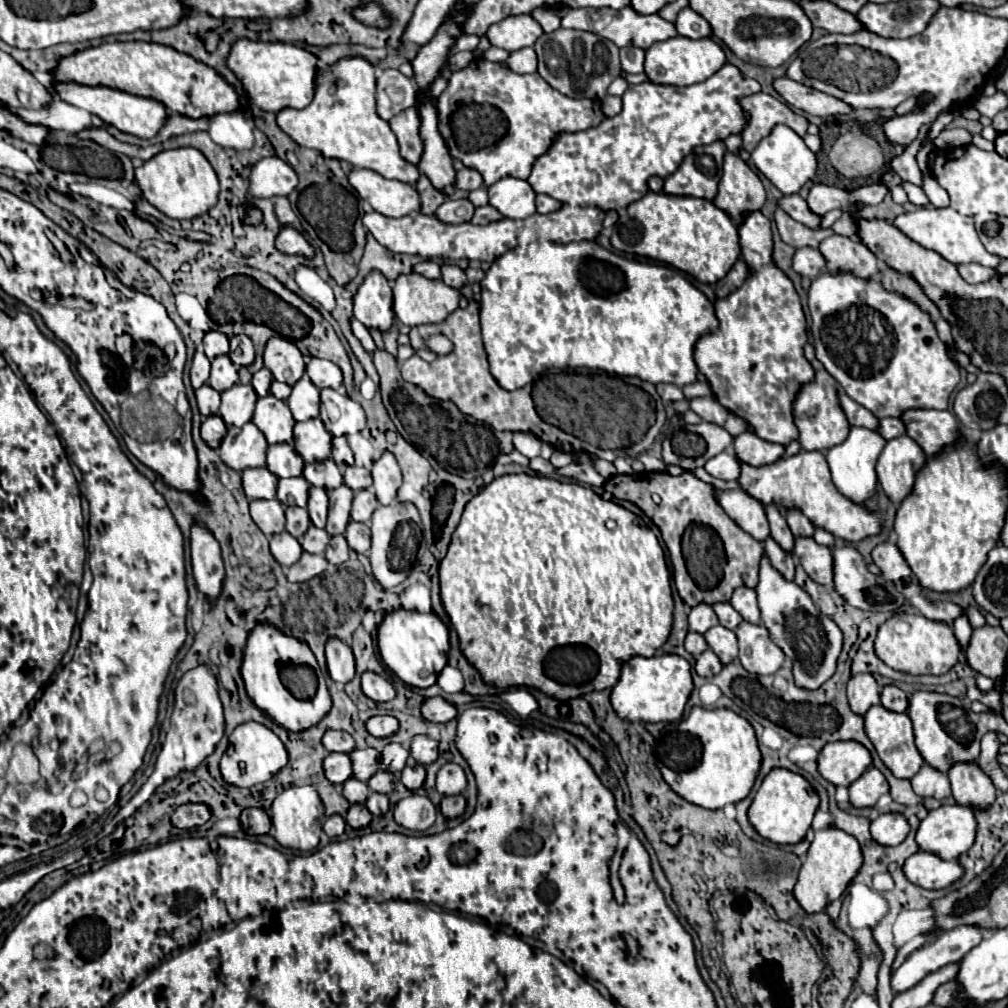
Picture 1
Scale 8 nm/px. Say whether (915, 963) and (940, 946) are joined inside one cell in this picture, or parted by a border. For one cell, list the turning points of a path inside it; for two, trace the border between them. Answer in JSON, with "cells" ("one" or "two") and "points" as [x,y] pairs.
{"cells":"one","points":[[927,951]]}

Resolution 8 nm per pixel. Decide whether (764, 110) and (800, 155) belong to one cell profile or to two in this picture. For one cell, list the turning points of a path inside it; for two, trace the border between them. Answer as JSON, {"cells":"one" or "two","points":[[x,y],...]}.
{"cells":"two","points":[[751,153],[780,124],[787,125],[787,127],[793,129],[797,135],[803,138]]}

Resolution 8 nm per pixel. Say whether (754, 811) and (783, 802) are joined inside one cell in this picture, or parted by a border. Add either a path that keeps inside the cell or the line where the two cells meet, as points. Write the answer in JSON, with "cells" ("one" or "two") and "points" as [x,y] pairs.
{"cells":"one","points":[[768,810]]}

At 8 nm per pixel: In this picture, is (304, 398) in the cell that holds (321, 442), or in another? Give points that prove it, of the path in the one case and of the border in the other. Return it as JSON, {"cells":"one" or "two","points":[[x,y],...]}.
{"cells":"two","points":[[296,422],[303,422],[308,421],[309,419],[319,418]]}

